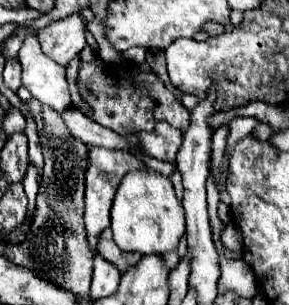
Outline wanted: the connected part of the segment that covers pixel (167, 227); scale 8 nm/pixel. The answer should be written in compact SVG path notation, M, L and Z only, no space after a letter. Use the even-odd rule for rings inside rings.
M139 170L123 178L111 208L111 230L117 246L125 252L149 254L167 254L177 250L181 236L185 234L183 206L173 192L169 178L153 170Z

